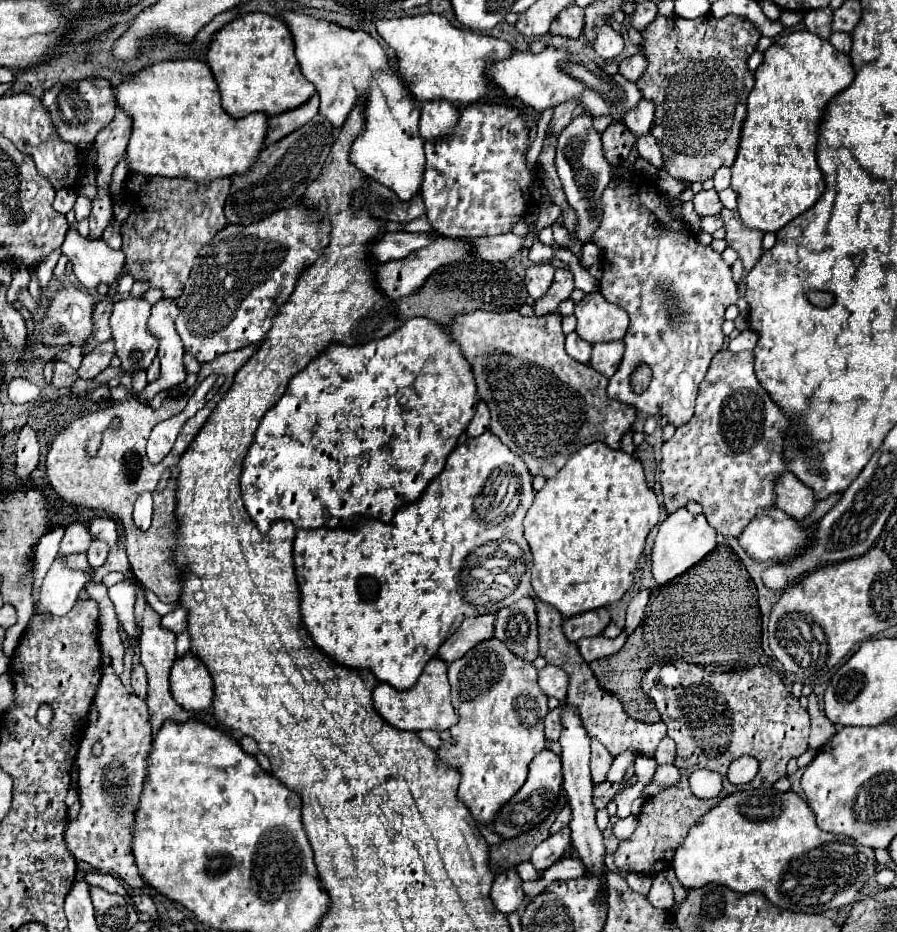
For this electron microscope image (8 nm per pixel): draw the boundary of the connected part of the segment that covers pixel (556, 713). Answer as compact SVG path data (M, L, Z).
M561 706L547 712L547 716L545 716L545 736L547 736L547 740L557 740L561 736L561 730L563 730L561 714L563 714Z

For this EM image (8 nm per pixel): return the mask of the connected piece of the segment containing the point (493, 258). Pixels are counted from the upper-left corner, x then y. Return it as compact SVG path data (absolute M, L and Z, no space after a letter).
M511 232L473 240L475 256L479 256L487 262L505 262L505 260L513 258L521 248L523 248L523 238L515 236Z

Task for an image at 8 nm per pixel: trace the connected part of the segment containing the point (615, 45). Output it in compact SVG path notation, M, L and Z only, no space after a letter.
M605 26L599 30L597 42L593 44L593 48L603 60L613 60L623 50L623 38L611 26Z

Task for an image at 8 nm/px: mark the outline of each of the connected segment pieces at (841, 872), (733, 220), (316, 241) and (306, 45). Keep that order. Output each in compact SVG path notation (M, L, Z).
M747 790L723 798L711 808L687 834L681 848L673 856L673 870L685 888L701 888L705 884L723 884L735 892L761 892L779 908L805 914L823 914L851 904L859 890L877 874L875 850L849 838L849 846L841 846L833 834L815 826L813 812L807 802L795 794L777 794L775 790Z
M723 208L719 212L719 216L723 218L727 246L737 250L737 254L745 266L745 274L747 274L747 270L757 262L757 256L763 254L763 248L761 248L763 232L745 228L737 210L725 210Z
M301 204L289 210L281 210L281 214L273 214L273 218L265 218L249 226L229 224L227 228L223 228L207 246L201 248L185 284L185 290L177 298L177 304L181 306L181 318L177 318L177 332L181 334L185 352L195 356L203 364L217 358L219 354L259 344L271 326L271 318L277 312L277 306L285 302L287 296L293 292L301 266L309 266L309 262L315 262L327 240L329 220L321 222L319 228L317 214L309 214L309 210L305 210Z
M283 10L281 14L283 22L287 24L293 44L295 44L295 56L301 66L303 76L315 84L319 96L321 96L321 108L319 112L333 124L343 126L349 110L353 108L355 100L365 96L367 98L367 128L363 134L359 134L351 148L351 162L365 172L375 182L391 188L401 200L411 198L421 188L421 170L425 166L425 154L423 154L423 142L419 138L419 108L415 106L413 96L409 96L407 88L395 74L395 70L389 66L389 60L385 56L385 50L381 44L369 36L363 30L349 30L341 28L329 20L315 18L309 14L301 14L295 10Z

